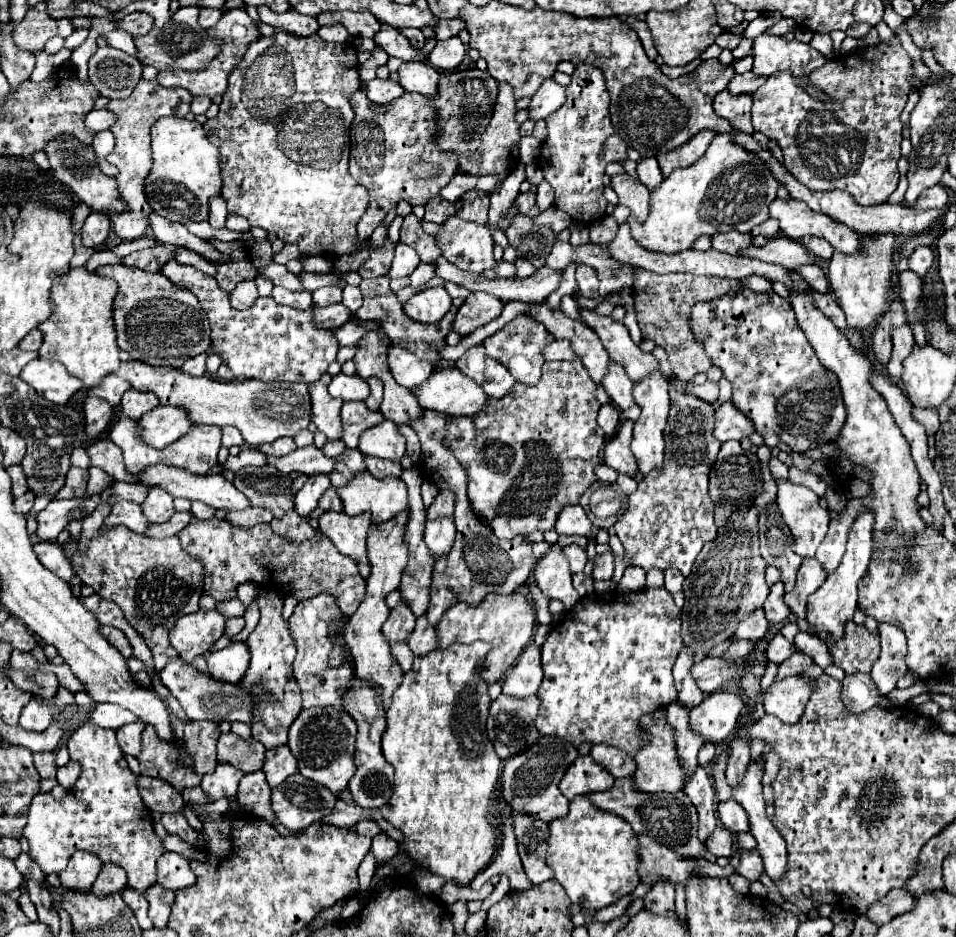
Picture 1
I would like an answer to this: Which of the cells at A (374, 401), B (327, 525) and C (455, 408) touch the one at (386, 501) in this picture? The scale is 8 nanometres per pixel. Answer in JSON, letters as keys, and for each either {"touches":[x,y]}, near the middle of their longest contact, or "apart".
{"A":"apart","B":{"touches":[359,514]},"C":"apart"}

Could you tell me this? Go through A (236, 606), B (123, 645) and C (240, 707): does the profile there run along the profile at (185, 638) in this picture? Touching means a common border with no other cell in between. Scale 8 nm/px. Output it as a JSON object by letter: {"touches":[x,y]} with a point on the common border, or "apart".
{"A":{"touches":[221,613]},"B":"apart","C":{"touches":[183,660]}}

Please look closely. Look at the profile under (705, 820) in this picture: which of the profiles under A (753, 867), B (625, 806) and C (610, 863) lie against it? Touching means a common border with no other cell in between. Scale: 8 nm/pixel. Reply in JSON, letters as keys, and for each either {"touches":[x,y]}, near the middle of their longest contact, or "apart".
{"A":"apart","B":{"touches":[697,815]},"C":"apart"}

